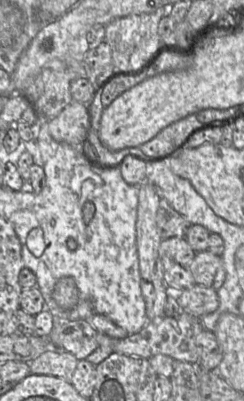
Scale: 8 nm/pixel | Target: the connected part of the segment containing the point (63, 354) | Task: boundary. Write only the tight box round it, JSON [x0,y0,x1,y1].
[26,348,78,381]

